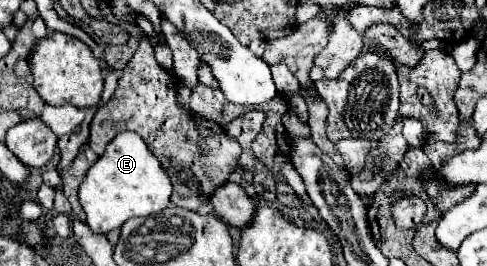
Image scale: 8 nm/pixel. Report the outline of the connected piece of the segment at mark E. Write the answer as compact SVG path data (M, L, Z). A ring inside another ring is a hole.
M120 132L108 146L106 152L90 166L78 198L86 212L86 224L94 232L110 232L120 228L128 218L158 214L170 204L172 184L160 162L150 154L148 146L134 132Z

